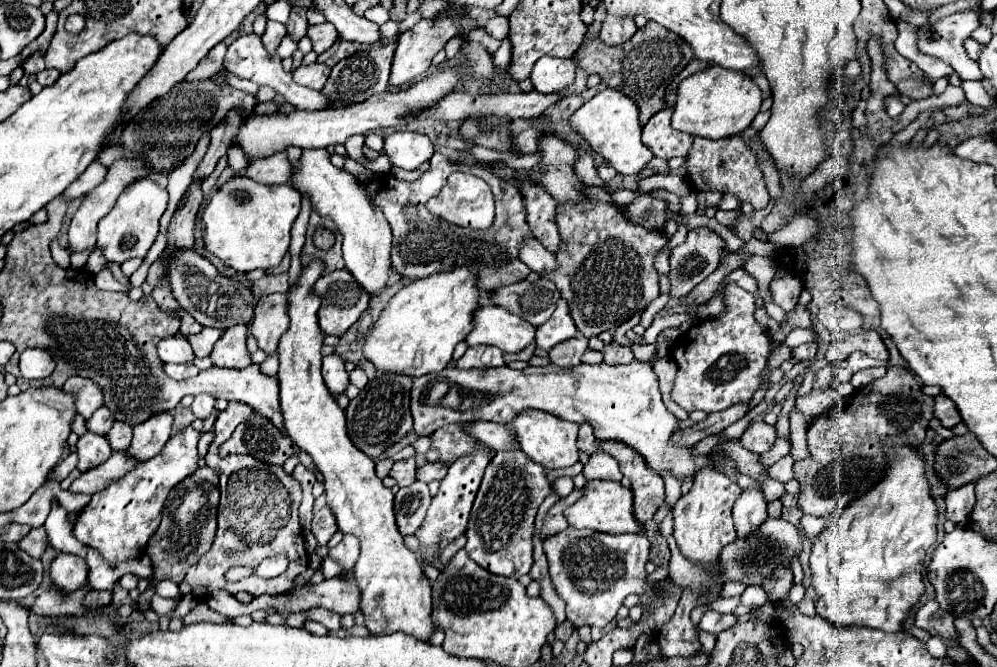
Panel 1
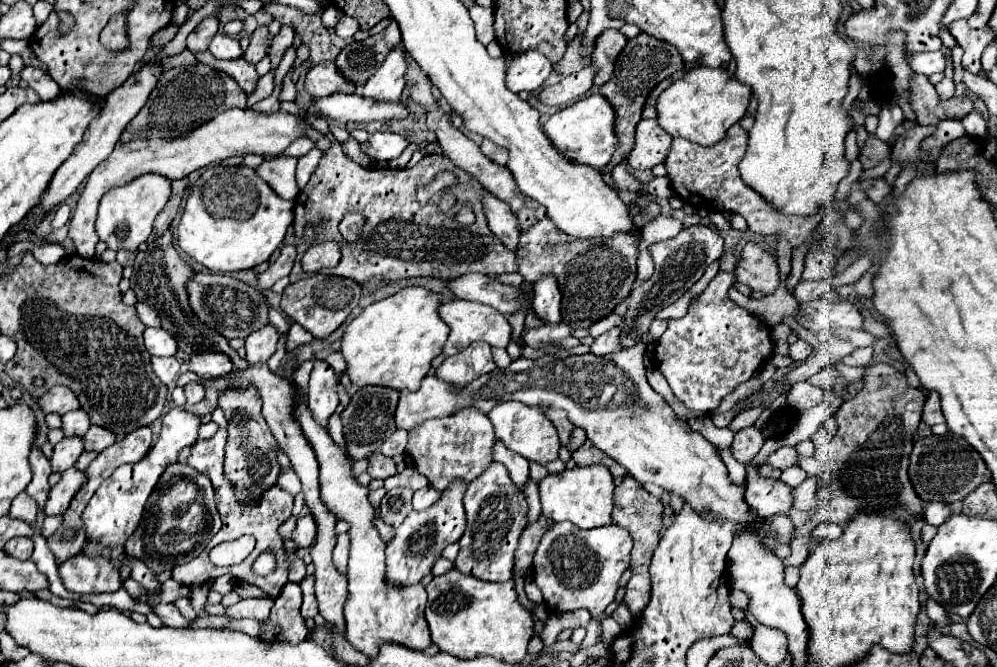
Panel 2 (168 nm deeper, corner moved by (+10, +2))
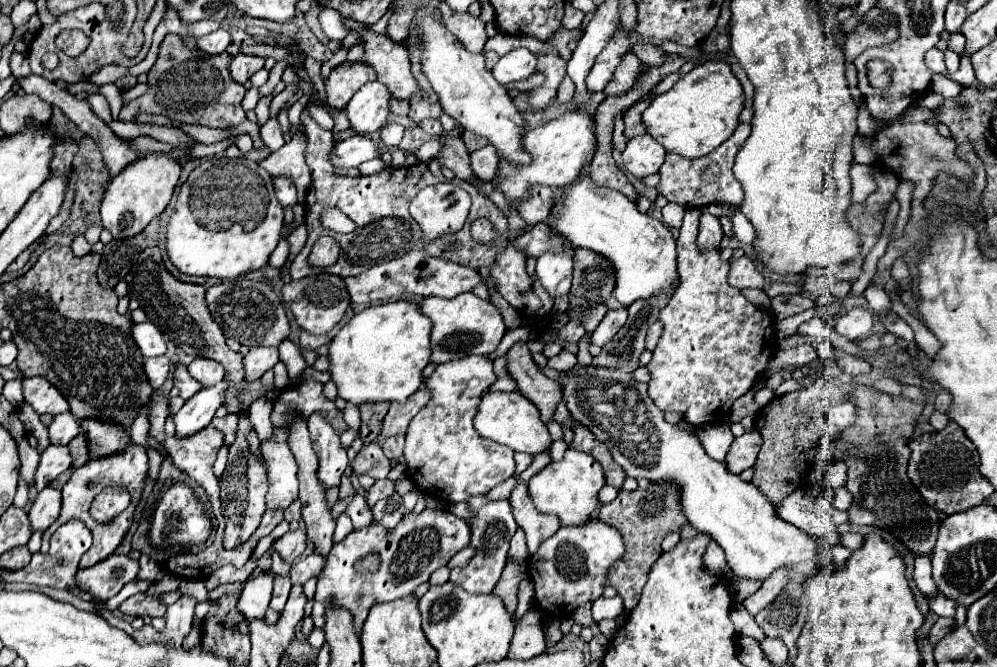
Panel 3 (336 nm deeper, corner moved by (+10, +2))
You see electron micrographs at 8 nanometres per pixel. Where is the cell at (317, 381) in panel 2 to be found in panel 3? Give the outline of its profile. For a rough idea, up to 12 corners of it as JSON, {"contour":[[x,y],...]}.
{"contour":[[320,412],[310,414],[310,438],[320,484],[338,486],[348,466],[340,434]]}

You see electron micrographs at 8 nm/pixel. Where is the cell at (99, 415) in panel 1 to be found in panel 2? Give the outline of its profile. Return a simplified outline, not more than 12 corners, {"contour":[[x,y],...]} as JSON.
{"contour":[[84,410],[62,416],[64,438],[82,438],[90,422]]}

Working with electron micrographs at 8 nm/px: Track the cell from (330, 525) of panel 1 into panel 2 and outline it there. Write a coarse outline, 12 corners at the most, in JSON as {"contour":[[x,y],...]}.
{"contour":[[298,518],[292,542],[308,548],[316,540],[314,518]]}

